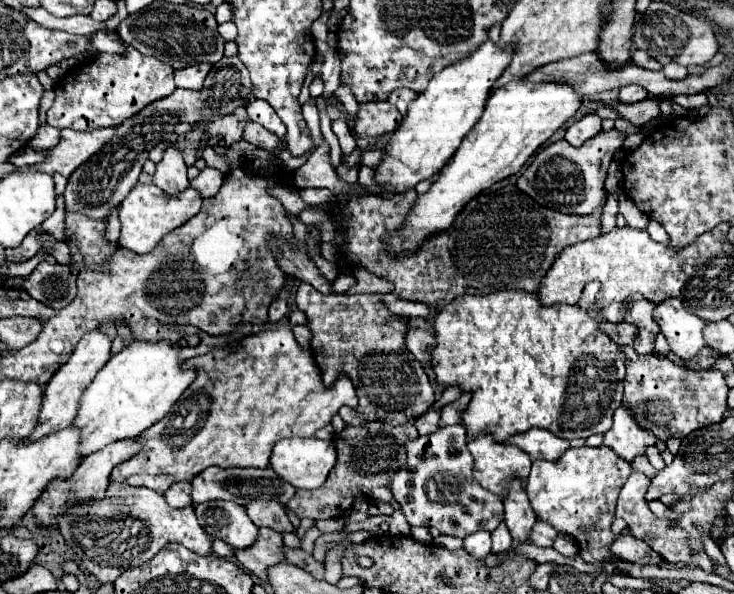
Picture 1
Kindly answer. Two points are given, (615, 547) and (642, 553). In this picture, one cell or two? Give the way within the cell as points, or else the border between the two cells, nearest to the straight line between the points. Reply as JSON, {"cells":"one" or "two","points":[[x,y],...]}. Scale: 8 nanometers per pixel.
{"cells":"one","points":[[633,555]]}

